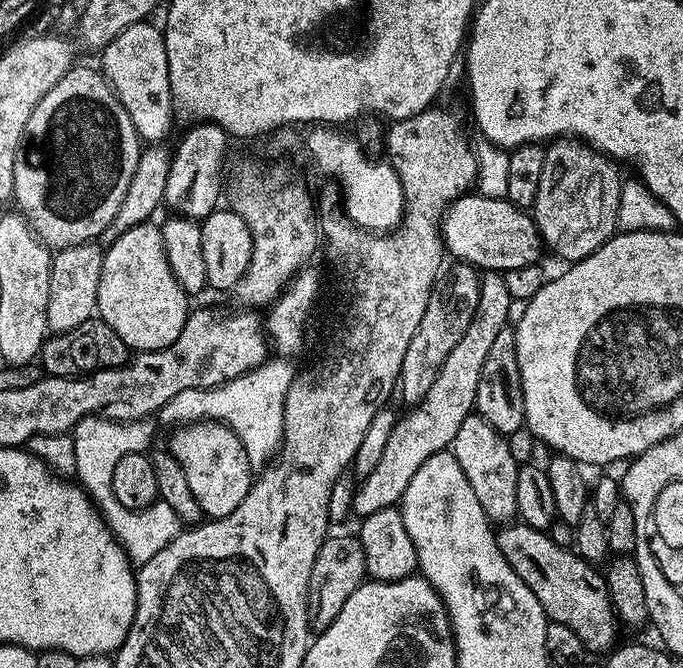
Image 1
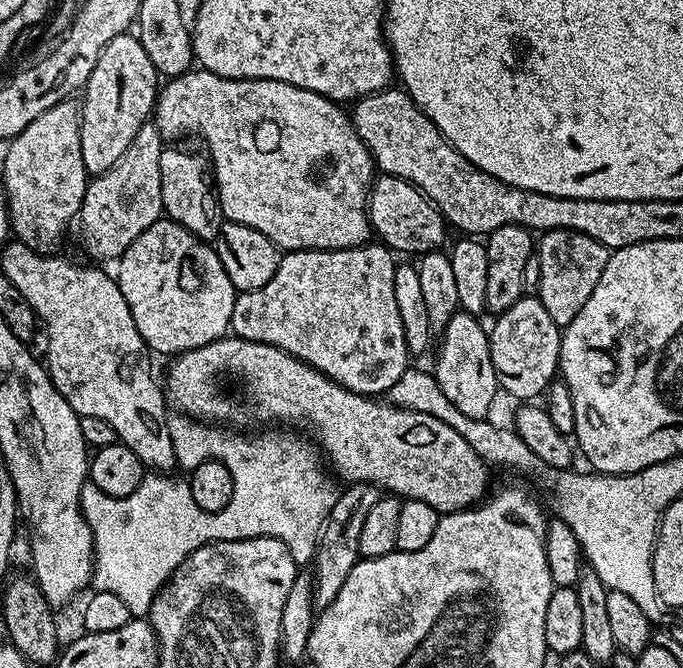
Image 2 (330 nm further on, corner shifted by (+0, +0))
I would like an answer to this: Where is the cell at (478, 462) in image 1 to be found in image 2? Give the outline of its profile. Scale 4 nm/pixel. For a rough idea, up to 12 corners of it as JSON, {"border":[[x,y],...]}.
{"border":[[456,311],[434,375],[463,414],[485,419],[498,381],[488,332]]}

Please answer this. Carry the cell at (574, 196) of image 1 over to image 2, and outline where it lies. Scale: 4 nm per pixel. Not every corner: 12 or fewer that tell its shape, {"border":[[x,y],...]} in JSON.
{"border":[[581,232],[539,237],[538,299],[562,330],[594,294],[610,249]]}

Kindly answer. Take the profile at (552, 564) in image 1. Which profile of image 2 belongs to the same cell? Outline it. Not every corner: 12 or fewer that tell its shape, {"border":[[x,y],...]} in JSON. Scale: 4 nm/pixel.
{"border":[[229,334],[169,364],[166,400],[236,430],[304,412],[349,485],[441,514],[489,465],[430,414]]}

